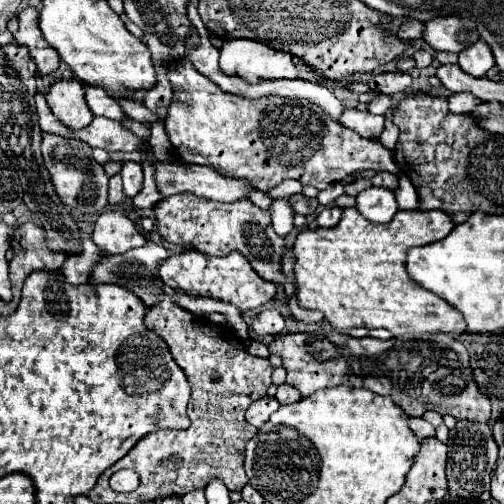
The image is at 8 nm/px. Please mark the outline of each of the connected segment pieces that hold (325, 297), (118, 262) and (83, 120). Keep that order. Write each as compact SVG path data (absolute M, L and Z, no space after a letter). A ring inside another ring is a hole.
M355 207L343 209L343 217L333 229L315 229L301 231L297 235L293 253L295 253L295 279L299 285L299 307L321 311L325 319L335 329L347 327L367 327L367 329L387 329L393 337L403 335L419 335L419 333L453 333L461 335L467 331L463 315L443 301L439 295L427 291L419 283L415 283L407 269L407 251L411 247L429 245L441 241L453 231L455 223L447 217L447 213L435 211L397 211L391 223L379 225L367 221Z
M147 243L139 249L131 249L123 255L109 255L103 257L93 269L91 269L91 277L89 277L89 285L101 285L101 283L113 283L113 285L123 285L123 289L131 289L131 293L135 293L143 305L153 307L159 303L159 297L163 293L163 281L159 277L159 265L169 257L167 249L163 245L157 243Z
M77 77L57 79L45 99L53 115L71 129L83 129L93 119L93 113L85 101L83 83Z

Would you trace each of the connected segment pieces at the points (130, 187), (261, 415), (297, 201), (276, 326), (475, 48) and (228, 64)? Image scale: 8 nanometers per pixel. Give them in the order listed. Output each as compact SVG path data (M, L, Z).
M123 163L121 177L123 177L125 195L133 197L141 191L141 187L143 187L143 169L141 169L139 163Z
M261 397L255 403L251 403L251 407L245 413L245 419L247 423L259 429L265 421L269 421L271 413L275 413L277 409L279 409L279 401L275 401L273 397Z
M293 195L291 203L293 203L293 209L301 215L311 215L315 211L315 205L317 205L315 199L307 199L303 195Z
M265 309L261 311L253 323L251 323L251 331L257 337L265 337L265 335L279 335L285 329L285 319L281 317L279 311L275 309Z
M477 41L459 53L459 67L471 77L485 77L493 65L495 59L485 41Z
M251 39L225 41L219 67L225 75L237 75L249 83L263 79L295 79L295 63L289 53L275 51Z

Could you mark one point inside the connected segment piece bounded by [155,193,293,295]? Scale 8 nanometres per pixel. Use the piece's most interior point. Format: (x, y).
(191, 222)

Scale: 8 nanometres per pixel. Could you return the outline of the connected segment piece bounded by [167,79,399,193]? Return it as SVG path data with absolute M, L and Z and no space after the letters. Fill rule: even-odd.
M205 79L205 83L181 83L177 85L173 101L167 113L167 135L175 149L175 155L185 163L207 165L225 177L247 179L253 189L267 193L285 179L297 179L303 185L311 185L323 191L327 185L343 181L355 171L389 171L399 173L393 153L385 149L379 141L367 141L355 131L333 121L321 107L309 103L307 99L285 99L285 97L263 97L245 99L239 95L223 93L219 85Z

